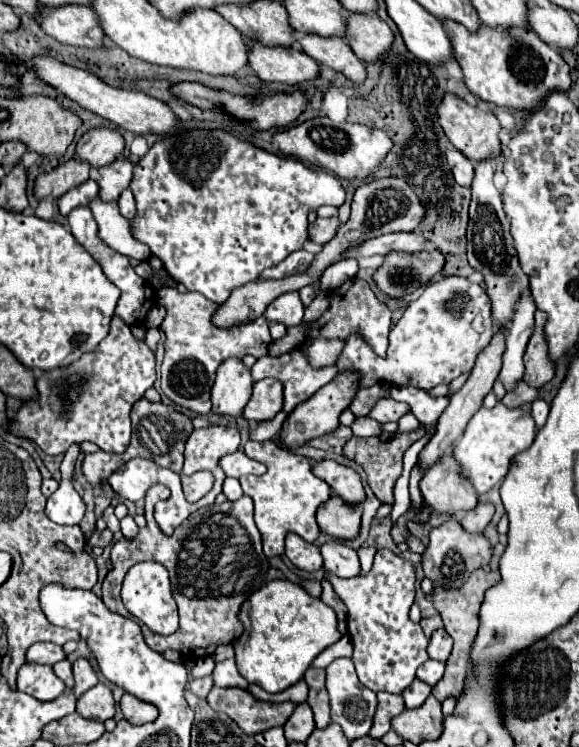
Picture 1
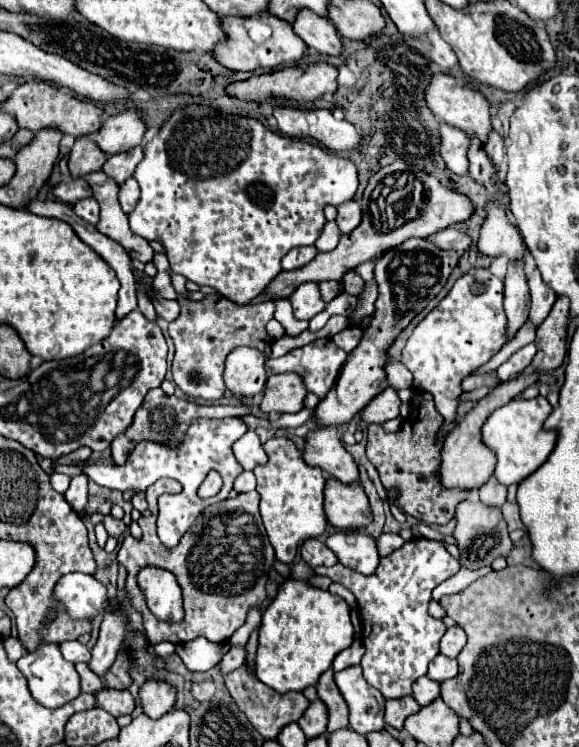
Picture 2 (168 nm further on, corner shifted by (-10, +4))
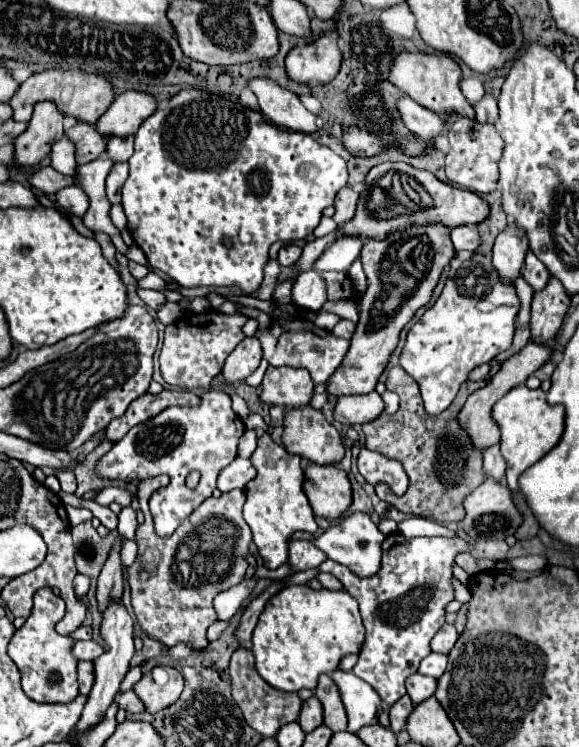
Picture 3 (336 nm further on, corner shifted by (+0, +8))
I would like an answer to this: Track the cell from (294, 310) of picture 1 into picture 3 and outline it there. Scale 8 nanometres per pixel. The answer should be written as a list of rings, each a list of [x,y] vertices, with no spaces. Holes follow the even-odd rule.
[[[312,269],[300,273],[292,289],[292,303],[306,311],[318,311],[326,301],[328,301],[328,295],[326,295],[322,275]]]

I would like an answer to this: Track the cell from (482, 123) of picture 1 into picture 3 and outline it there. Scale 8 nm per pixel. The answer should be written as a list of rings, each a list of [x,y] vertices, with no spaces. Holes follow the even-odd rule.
[[[402,51],[392,59],[392,67],[388,71],[388,79],[406,95],[410,95],[416,103],[420,103],[426,109],[432,109],[434,113],[458,113],[464,117],[474,117],[472,105],[468,105],[466,97],[462,95],[458,83],[462,79],[462,71],[458,63],[448,55],[436,55],[436,53],[416,53],[416,51]]]

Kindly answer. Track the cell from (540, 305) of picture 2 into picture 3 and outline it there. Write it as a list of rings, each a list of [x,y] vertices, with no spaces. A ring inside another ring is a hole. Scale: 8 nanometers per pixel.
[[[532,251],[526,253],[526,263],[524,263],[524,279],[536,289],[544,289],[550,275],[548,269],[544,267],[544,263],[540,263],[540,259],[536,259],[536,255],[532,255]]]

